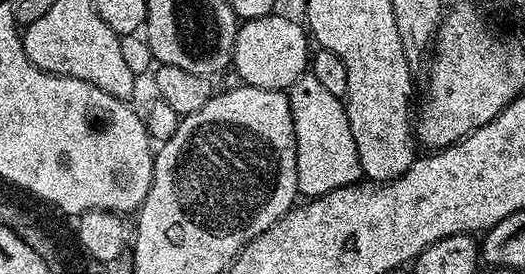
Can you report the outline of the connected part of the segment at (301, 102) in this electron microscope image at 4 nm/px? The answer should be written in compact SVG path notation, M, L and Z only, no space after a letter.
M305 74L290 88L293 129L297 145L297 185L299 195L314 197L341 189L361 179L359 154L349 129L349 117L343 99L333 97L318 83L317 77Z

